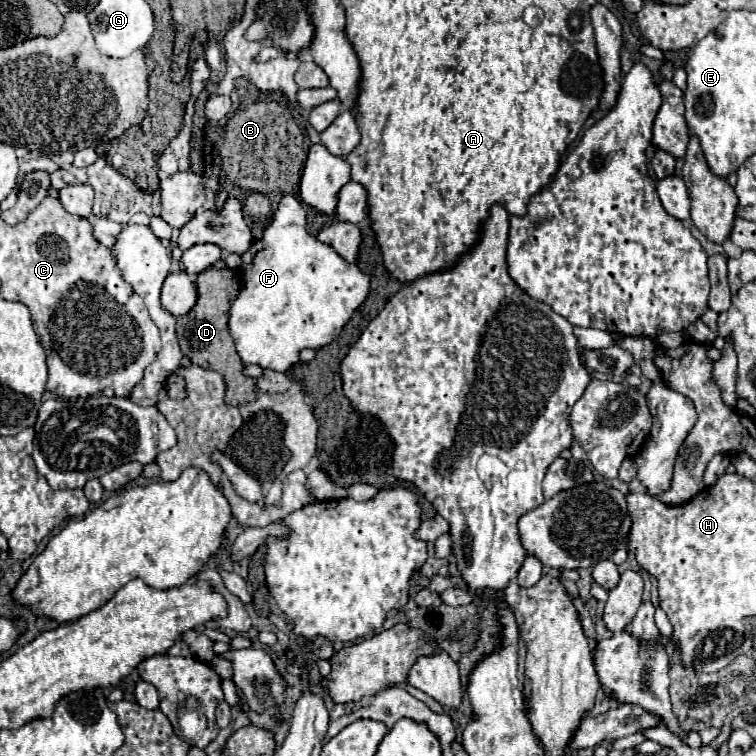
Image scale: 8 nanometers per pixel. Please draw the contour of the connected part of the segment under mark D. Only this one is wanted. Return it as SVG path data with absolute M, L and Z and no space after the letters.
M207 268L203 270L197 280L197 304L185 314L177 318L177 340L181 346L181 352L191 358L193 364L201 368L215 370L223 376L227 388L225 388L225 402L229 406L243 406L255 400L255 380L249 376L243 376L243 362L235 350L235 342L227 330L227 310L231 306L231 298L239 292L239 284L229 268Z

